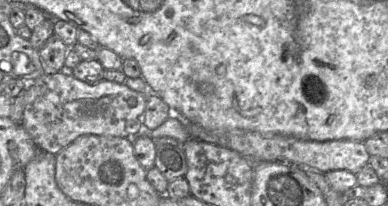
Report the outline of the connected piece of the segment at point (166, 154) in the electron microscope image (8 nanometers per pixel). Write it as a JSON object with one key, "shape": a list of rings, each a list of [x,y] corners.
{"shape":[[[160,137],[155,141],[155,167],[170,182],[184,177],[187,172],[187,161],[184,144],[174,138]]]}

